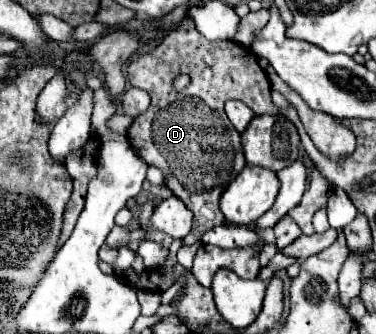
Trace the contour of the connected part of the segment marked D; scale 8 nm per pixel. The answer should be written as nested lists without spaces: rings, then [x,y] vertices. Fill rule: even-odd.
[[[185,18],[177,30],[169,32],[161,46],[137,58],[127,68],[131,86],[145,90],[151,96],[151,106],[139,114],[129,128],[131,146],[145,158],[149,166],[157,166],[165,176],[165,186],[193,210],[193,230],[183,238],[183,246],[201,242],[201,236],[225,224],[225,216],[219,210],[219,196],[233,180],[235,158],[237,174],[245,166],[241,136],[231,126],[223,104],[231,98],[245,102],[255,114],[279,114],[269,102],[269,80],[257,64],[257,56],[231,40],[209,42],[205,40],[191,18]],[[187,74],[191,78],[185,90],[173,88],[173,78]]]

